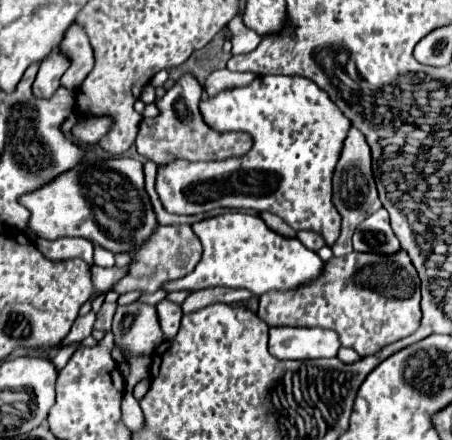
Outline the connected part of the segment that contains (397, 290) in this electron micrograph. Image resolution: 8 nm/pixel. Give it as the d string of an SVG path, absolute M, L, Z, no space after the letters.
M399 250L391 256L383 254L363 254L363 252L351 252L345 258L331 258L325 262L321 276L317 280L311 280L309 284L303 284L295 290L285 292L265 292L259 300L259 312L257 316L265 320L269 326L321 326L331 328L339 334L341 344L347 348L353 348L361 356L371 356L379 352L383 346L401 340L409 334L413 334L419 328L421 322L421 294L419 294L419 276L415 266L411 264L405 250Z

